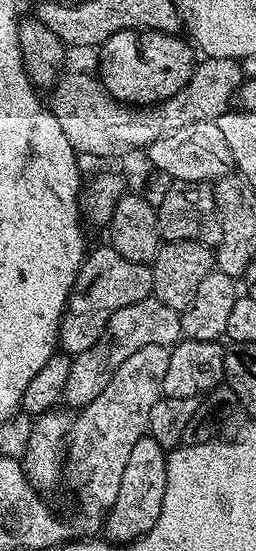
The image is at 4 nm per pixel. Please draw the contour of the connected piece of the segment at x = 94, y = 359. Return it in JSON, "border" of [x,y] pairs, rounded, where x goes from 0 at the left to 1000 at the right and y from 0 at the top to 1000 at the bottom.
{"border":[[[598,537],[535,552],[504,552],[504,559],[473,559],[473,566],[441,566],[441,574],[426,574],[426,588],[410,588],[410,603],[395,603],[395,617],[379,617],[363,632],[332,632],[332,639],[281,648],[246,730],[289,740],[348,735],[379,726],[379,719],[395,719],[395,711],[410,711],[410,697],[441,690],[441,675],[457,675],[457,668],[473,668],[473,661],[488,661],[520,639],[582,632],[582,624],[656,632],[680,628],[715,603],[699,572],[703,564],[660,559],[660,552],[629,552]]]}

